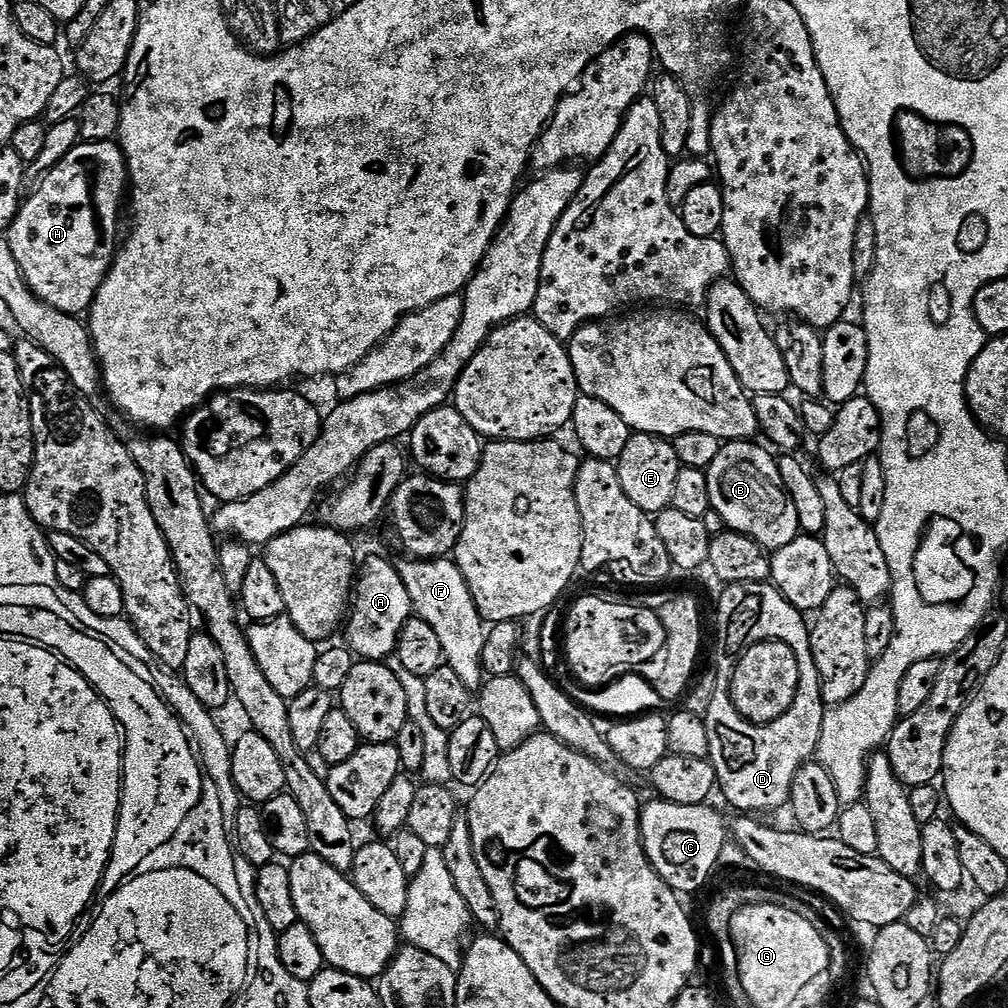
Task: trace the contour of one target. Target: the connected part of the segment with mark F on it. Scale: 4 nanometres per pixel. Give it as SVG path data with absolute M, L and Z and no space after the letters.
M404 558L404 561L399 561L398 567L412 599L415 615L425 620L434 630L434 634L438 634L438 642L442 642L444 664L453 668L468 689L479 689L486 679L482 662L486 621L476 609L474 598L466 586L466 578L462 578L458 566L448 558Z

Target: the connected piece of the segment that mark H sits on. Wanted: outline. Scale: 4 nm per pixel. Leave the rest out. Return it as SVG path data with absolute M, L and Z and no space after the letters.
M107 140L106 142L79 142L53 169L50 169L35 186L36 193L29 195L21 203L20 212L16 215L11 227L8 228L6 239L18 266L22 270L24 280L32 287L32 292L42 302L54 306L63 312L73 314L84 314L91 309L92 303L96 300L98 290L102 286L104 279L108 276L108 271L112 268L112 261L116 259L118 251L118 240L116 244L116 215L120 212L120 168L122 172L122 149L119 143Z

